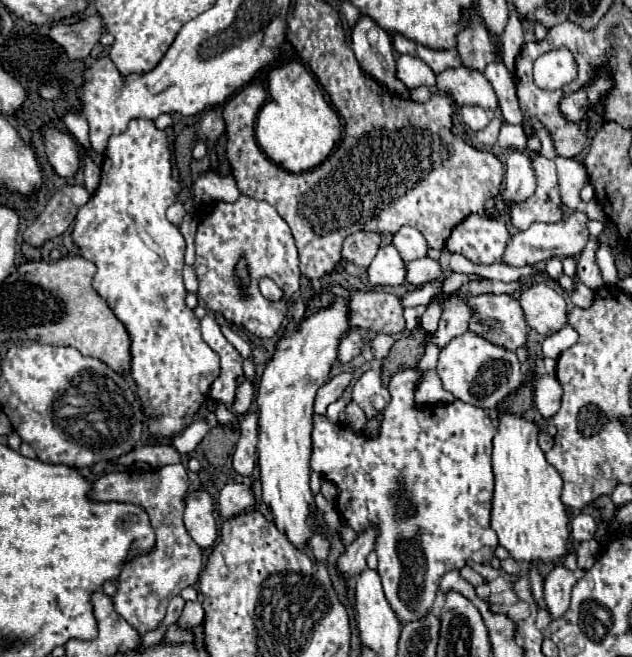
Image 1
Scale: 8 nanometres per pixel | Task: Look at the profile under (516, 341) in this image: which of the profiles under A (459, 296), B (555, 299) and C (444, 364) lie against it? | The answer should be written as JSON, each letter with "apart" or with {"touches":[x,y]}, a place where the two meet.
{"A":{"touches":[477,297]},"B":{"touches":[523,314]},"C":{"touches":[490,341]}}

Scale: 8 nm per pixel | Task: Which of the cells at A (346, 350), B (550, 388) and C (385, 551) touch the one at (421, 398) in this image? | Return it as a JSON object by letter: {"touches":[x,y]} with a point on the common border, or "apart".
{"A":"apart","B":"apart","C":{"touches":[430,405]}}

